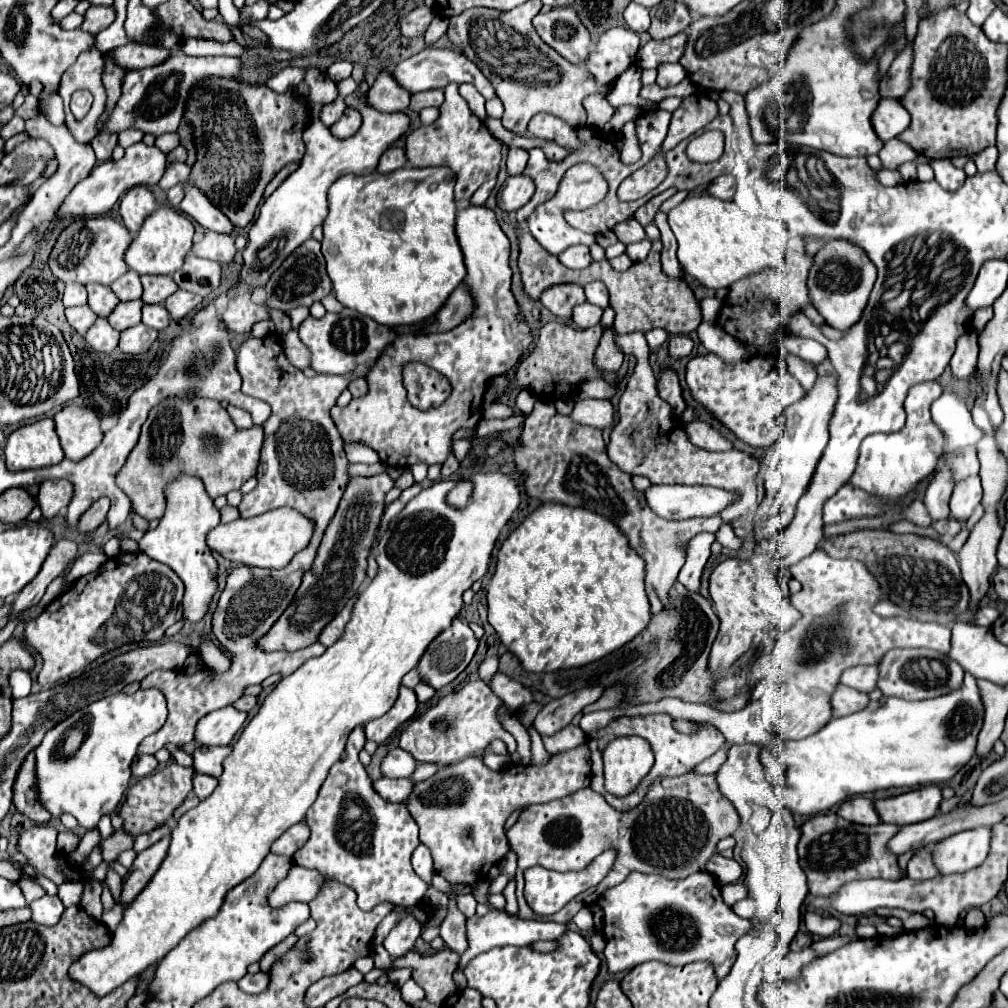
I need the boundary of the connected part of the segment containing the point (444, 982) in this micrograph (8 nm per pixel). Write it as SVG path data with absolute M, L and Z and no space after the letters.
M444 948L430 956L422 956L412 950L406 956L394 960L394 966L412 968L412 978L424 988L426 998L440 1006L448 996L456 992L452 974L458 968L458 962L460 954L452 952L450 948Z

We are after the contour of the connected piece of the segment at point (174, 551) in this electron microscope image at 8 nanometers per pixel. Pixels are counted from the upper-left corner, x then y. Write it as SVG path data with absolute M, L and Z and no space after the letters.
M176 476L166 486L166 510L160 518L160 524L156 530L146 532L138 540L138 550L148 554L150 558L170 566L186 586L184 594L184 618L190 622L202 620L202 616L208 610L210 598L216 592L216 570L218 564L212 556L212 550L206 544L206 534L220 524L220 512L214 506L212 498L208 496L202 480L198 476Z

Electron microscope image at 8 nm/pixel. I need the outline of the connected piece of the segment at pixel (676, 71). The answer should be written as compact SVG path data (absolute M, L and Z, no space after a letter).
M662 64L660 68L658 68L658 86L662 86L662 88L666 88L666 86L673 86L681 82L686 76L688 76L688 72L684 66L680 66L680 64Z

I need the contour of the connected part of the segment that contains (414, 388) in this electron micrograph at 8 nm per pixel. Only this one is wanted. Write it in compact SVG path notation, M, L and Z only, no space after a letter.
M404 364L404 378L408 386L408 400L420 410L440 406L450 394L448 380L440 372L428 368L426 364Z

